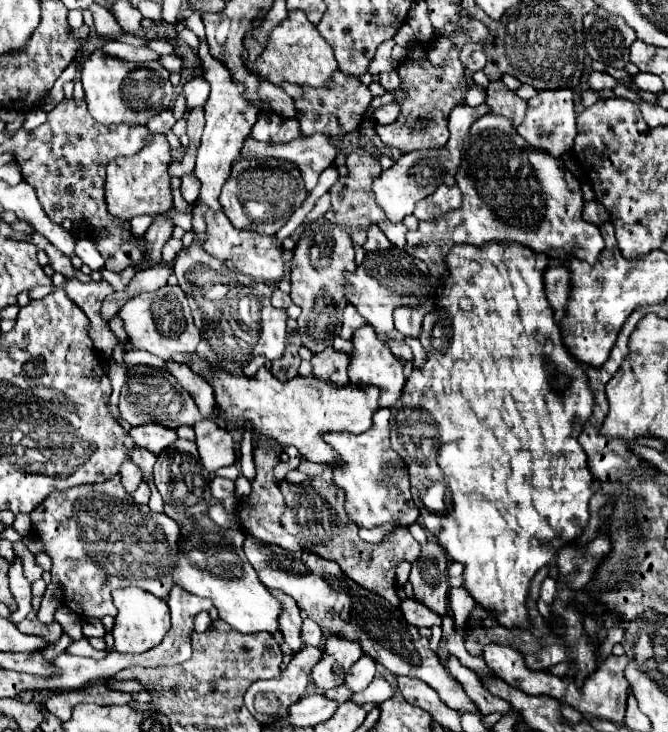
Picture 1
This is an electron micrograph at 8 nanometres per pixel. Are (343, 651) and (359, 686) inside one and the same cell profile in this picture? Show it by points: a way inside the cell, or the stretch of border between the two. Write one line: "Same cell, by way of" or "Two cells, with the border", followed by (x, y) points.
Two cells, with the border (344, 685), (345, 676), (349, 673), (351, 666), (364, 654)

